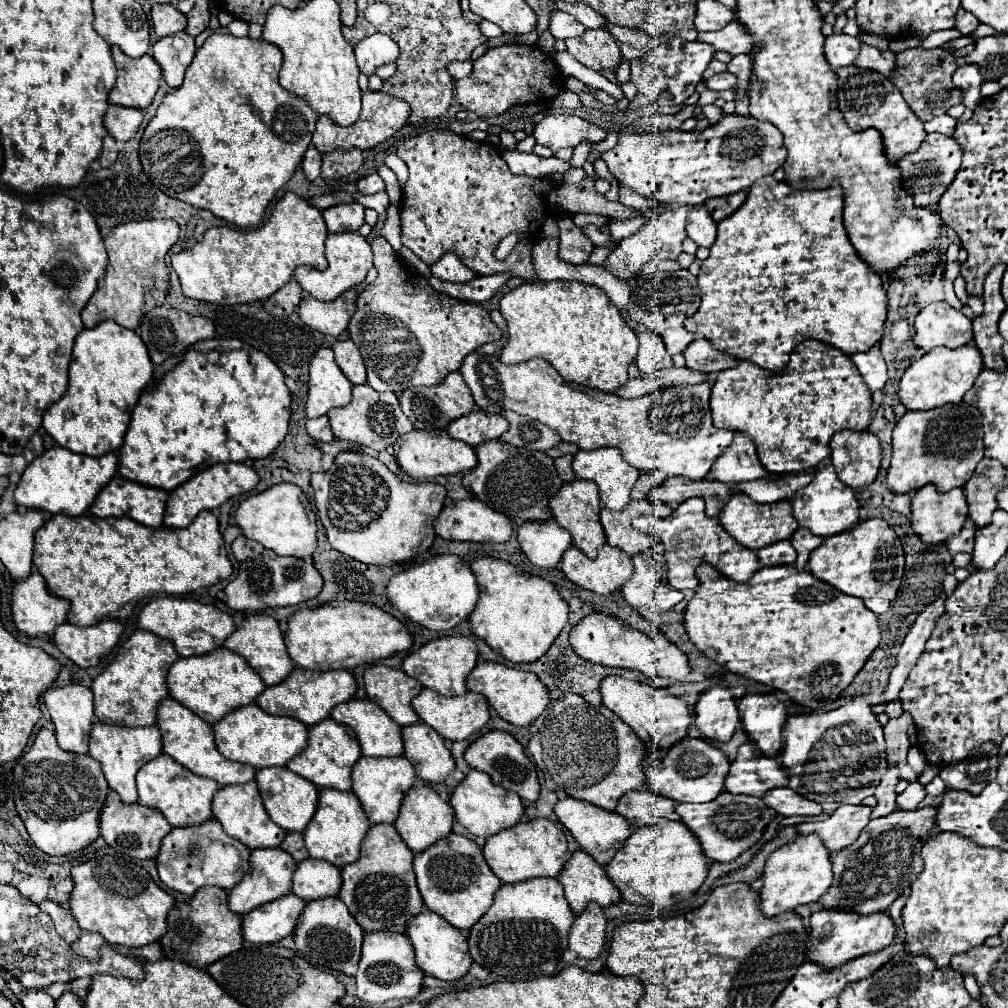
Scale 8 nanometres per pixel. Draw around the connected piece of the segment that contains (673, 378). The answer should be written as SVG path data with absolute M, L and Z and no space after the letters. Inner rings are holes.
M670 367L670 369L662 369L656 371L652 375L642 375L638 379L628 379L626 385L622 385L622 389L616 389L616 395L622 399L634 399L634 397L642 397L646 393L652 393L664 385L672 385L672 383L688 383L688 385L696 385L700 381L706 379L706 373L698 373L692 371L688 367Z

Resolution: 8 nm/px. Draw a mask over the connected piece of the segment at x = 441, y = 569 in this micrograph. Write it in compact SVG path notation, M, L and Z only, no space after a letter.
M438 555L394 575L386 587L386 597L410 621L432 631L448 631L472 613L478 601L478 585L472 569L460 557Z

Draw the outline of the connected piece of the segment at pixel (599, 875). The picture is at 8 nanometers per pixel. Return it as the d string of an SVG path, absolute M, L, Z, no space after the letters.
M582 849L572 853L560 871L558 881L564 885L564 895L574 913L582 913L590 901L596 901L602 907L620 901L620 893L604 869Z

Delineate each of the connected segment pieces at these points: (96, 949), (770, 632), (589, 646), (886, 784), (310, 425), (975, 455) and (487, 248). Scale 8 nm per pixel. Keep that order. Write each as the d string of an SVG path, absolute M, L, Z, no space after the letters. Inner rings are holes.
M82 933L82 937L72 943L74 953L86 957L88 961L98 961L100 959L100 947L104 945L104 939L98 933Z
M702 563L696 569L696 577L700 581L698 591L684 611L684 627L688 639L700 653L718 665L724 665L730 673L784 691L798 705L824 709L826 703L838 699L862 669L866 659L872 655L872 651L880 645L878 619L874 613L870 613L870 609L866 609L864 601L860 597L850 597L832 585L824 585L808 571L798 571L794 567L762 567L750 581L734 583L722 577L708 563ZM830 663L832 687L826 683L826 677L820 677L820 667Z
M592 613L586 619L582 619L578 625L574 625L570 631L570 645L586 661L600 663L606 667L636 669L652 679L660 679L660 677L684 679L690 673L688 657L676 645L672 645L666 637L644 635L644 633L624 625L616 617L610 617L604 613Z
M890 767L880 785L876 787L874 791L874 797L878 801L878 805L872 809L872 817L880 817L880 815L890 815L892 811L896 811L896 793L894 793L894 787L898 783L898 767Z
M326 415L316 417L316 419L308 419L306 421L306 431L316 441L324 441L324 443L334 441L334 435L330 431L330 423L328 423L328 417Z
M968 403L944 405L930 411L908 411L894 427L892 433L892 459L886 471L886 487L896 493L910 493L922 489L924 485L934 485L940 493L948 493L950 489L964 487L966 481L974 475L978 461L984 457L984 443L982 443L982 415L976 407Z
M428 131L418 137L412 137L402 143L398 149L398 157L408 165L410 179L402 193L400 201L400 221L402 221L402 243L414 255L418 255L426 265L434 265L444 253L456 253L458 259L478 275L492 275L510 271L514 277L522 277L526 281L536 281L534 267L532 267L532 241L534 235L540 231L544 219L558 217L558 215L576 215L576 213L596 213L608 219L628 219L640 211L632 207L624 207L618 201L608 201L594 189L596 177L586 177L578 185L562 183L558 189L552 187L548 179L534 179L526 175L514 175L506 161L500 155L500 149L488 141L472 141L470 137L456 135L452 131ZM512 231L520 231L524 239L520 241L518 249L514 249L508 259L498 261L494 251L498 243Z

